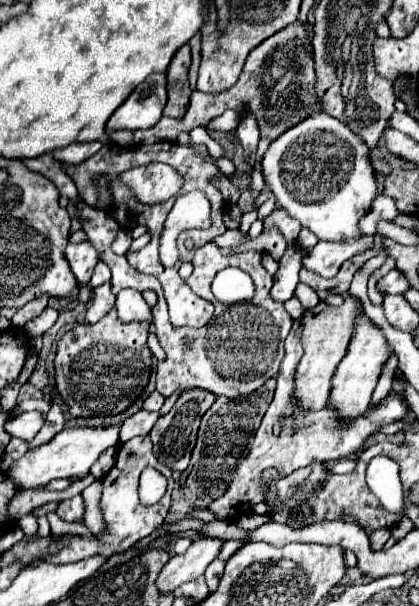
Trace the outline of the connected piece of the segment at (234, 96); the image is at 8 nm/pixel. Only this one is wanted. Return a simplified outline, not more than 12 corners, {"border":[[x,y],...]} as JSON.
{"border":[[309,29],[249,53],[223,93],[193,91],[185,119],[161,117],[135,143],[175,141],[225,109],[253,111],[261,135],[321,111]]}

